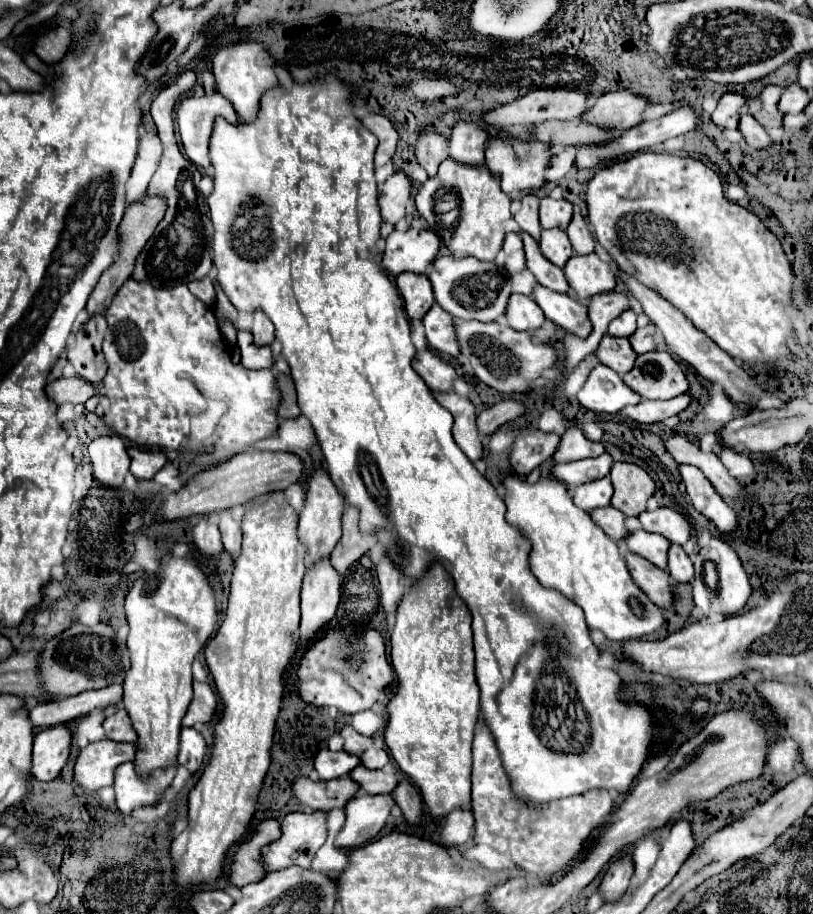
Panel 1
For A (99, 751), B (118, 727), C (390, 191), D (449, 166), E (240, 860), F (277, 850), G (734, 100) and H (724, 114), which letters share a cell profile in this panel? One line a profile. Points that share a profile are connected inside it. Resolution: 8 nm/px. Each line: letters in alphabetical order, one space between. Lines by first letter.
A
B
C
D
E
F
G H

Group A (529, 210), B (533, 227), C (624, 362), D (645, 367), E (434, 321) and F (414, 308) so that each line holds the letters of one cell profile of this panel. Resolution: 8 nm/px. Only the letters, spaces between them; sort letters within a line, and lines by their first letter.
A B
C
D
E
F

